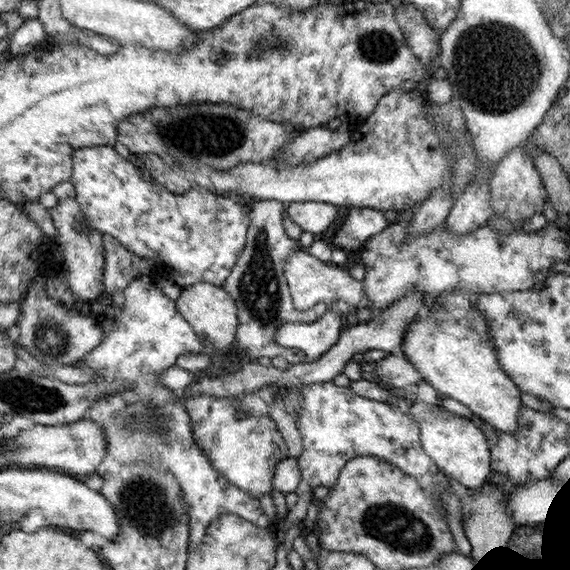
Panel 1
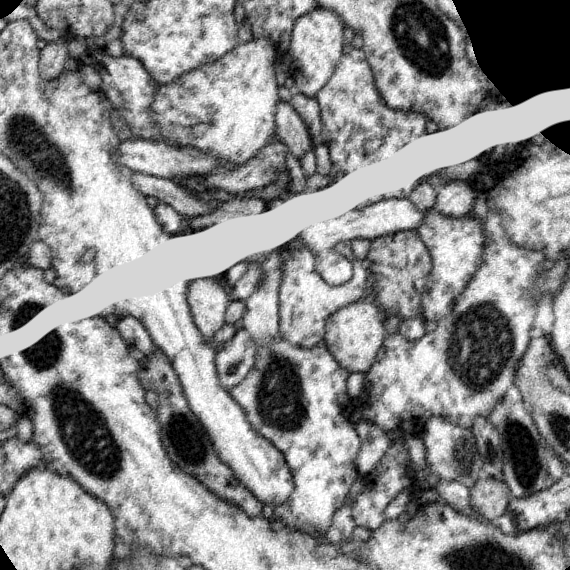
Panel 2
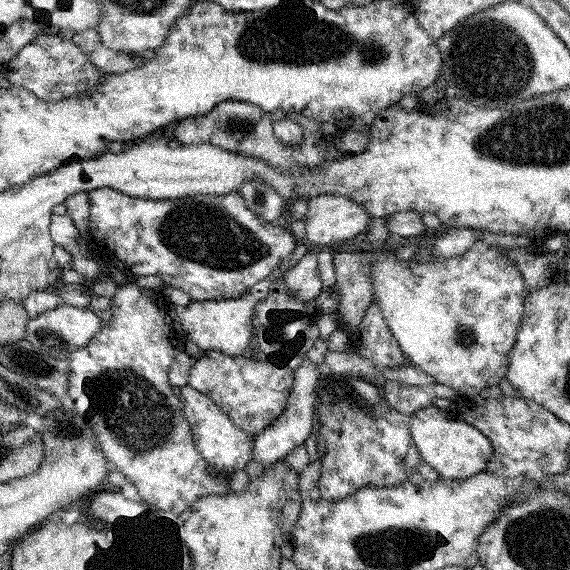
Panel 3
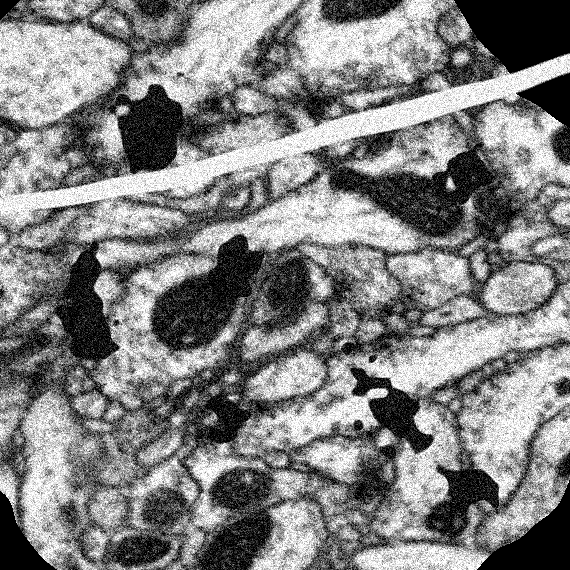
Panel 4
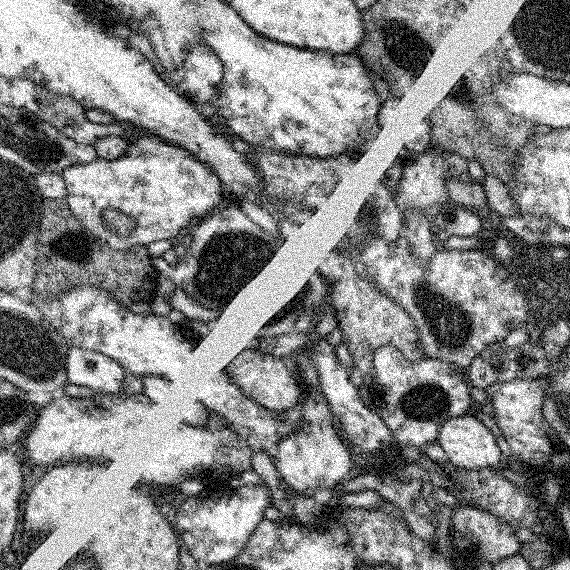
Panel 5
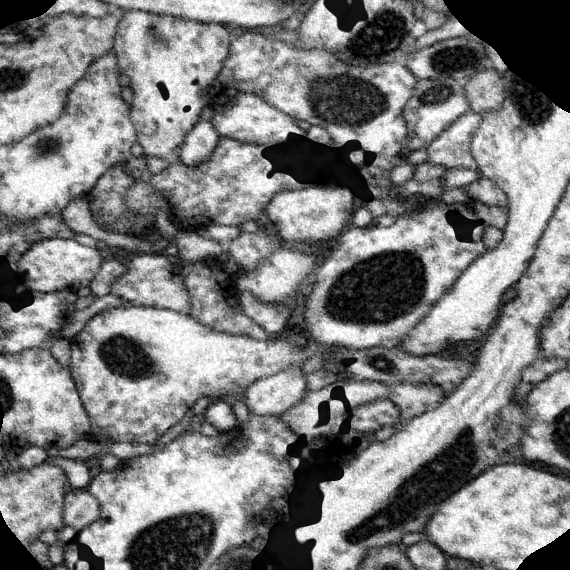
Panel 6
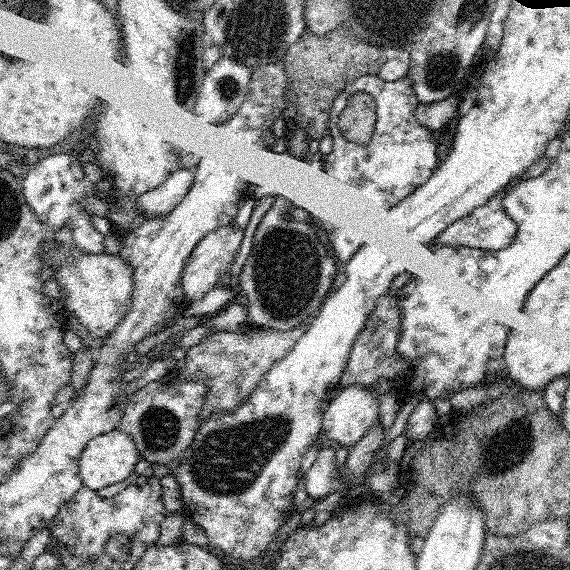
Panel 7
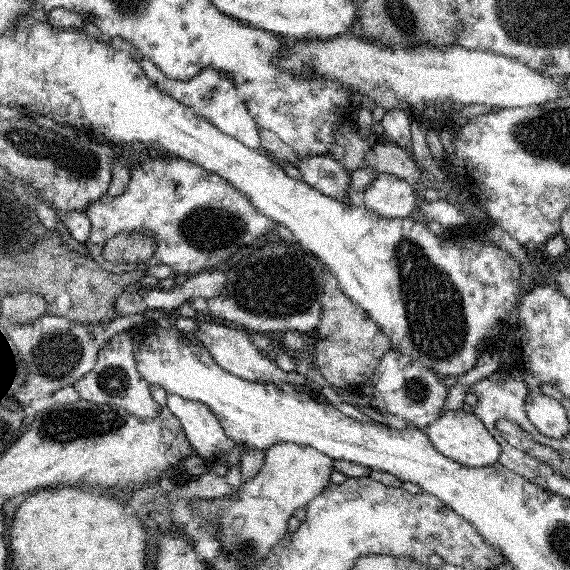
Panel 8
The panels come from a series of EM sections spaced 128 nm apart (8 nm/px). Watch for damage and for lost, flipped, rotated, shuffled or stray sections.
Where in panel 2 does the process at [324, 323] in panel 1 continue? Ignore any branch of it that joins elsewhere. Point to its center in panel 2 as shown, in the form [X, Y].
[321, 234]

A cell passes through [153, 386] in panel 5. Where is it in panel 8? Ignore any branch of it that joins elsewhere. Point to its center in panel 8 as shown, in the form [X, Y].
[212, 445]

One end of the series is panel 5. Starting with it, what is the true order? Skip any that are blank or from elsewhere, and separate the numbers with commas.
5, 7, 8, 4, 6, 3, 2, 1

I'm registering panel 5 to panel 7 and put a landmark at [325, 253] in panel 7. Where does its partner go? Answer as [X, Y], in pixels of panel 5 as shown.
[227, 227]

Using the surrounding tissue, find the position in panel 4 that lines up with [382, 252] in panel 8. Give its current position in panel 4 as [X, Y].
[330, 199]

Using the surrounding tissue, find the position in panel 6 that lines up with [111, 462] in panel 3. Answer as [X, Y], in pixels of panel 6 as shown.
[322, 40]

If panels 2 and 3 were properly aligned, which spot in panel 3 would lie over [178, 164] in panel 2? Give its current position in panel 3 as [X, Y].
[432, 260]

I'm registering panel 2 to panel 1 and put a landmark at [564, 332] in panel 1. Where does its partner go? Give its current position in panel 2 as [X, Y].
[170, 25]

